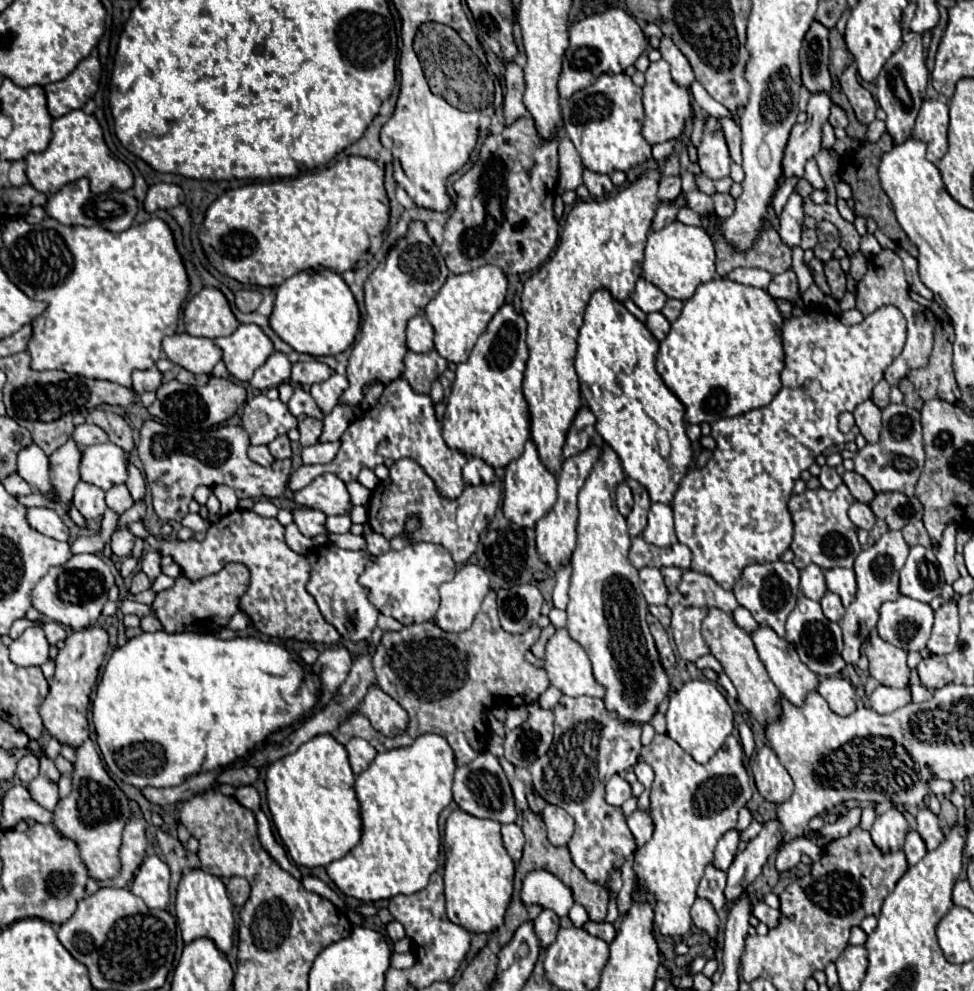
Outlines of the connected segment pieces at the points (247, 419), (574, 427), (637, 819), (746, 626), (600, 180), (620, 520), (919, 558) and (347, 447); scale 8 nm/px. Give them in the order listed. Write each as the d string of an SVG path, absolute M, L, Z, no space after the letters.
M266 395L248 399L242 411L242 427L250 435L252 445L268 445L296 425L298 419L288 411L288 407L280 399L270 401Z
M582 403L578 415L574 417L568 435L566 435L566 443L564 443L564 457L572 457L578 455L580 451L584 451L584 447L588 447L588 443L598 441L598 433L594 429L594 415L588 409L586 403Z
M634 811L628 817L628 827L636 839L636 849L642 847L652 835L652 819L648 819L646 811Z
M738 607L734 613L734 619L736 619L736 623L744 629L744 631L748 631L748 633L752 633L756 627L758 627L758 623L756 623L756 619L752 617L752 613L748 611L748 609L744 609L744 607Z
M584 167L584 185L588 187L588 191L590 191L590 195L592 195L594 199L606 197L606 195L612 191L612 187L614 187L608 175L594 173L594 171L590 171L590 169L586 169L586 167Z
M604 445L604 451L600 453L600 459L596 467L592 469L592 475L586 479L580 495L578 495L578 543L572 553L572 579L570 579L570 591L568 591L568 621L566 629L570 637L588 653L594 669L594 679L604 687L604 705L608 711L616 713L620 721L644 725L650 723L650 719L658 713L658 707L670 693L670 675L662 667L660 655L656 651L654 639L650 635L646 613L648 603L644 595L640 595L638 585L638 569L632 567L628 561L630 551L630 537L626 519L620 515L616 507L616 485L624 481L624 471L620 467L618 455Z
M914 545L906 565L900 569L900 593L930 603L936 595L940 595L942 585L944 579L934 551L922 545Z
M396 379L384 387L384 393L376 407L368 409L352 421L342 435L342 443L334 461L326 465L302 465L292 473L288 485L292 491L300 491L316 477L328 471L338 475L344 483L350 483L358 477L360 469L364 467L374 469L376 465L382 465L382 463L390 467L394 461L402 457L416 459L422 465L422 469L434 479L436 487L440 487L442 495L448 495L450 499L454 499L464 489L462 467L466 465L468 459L458 449L450 449L446 445L442 437L442 423L436 417L430 395L416 393L406 379Z

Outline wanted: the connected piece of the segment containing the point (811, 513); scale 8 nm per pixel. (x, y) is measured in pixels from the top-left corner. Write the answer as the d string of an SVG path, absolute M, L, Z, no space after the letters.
M842 483L834 491L828 491L824 487L818 489L806 489L800 495L792 495L788 501L788 511L792 515L794 523L794 537L790 549L794 551L794 565L798 569L808 567L810 563L822 567L824 571L844 567L852 569L854 559L860 555L862 547L858 543L856 525L848 519L848 507L852 505L854 497L848 491L848 487Z

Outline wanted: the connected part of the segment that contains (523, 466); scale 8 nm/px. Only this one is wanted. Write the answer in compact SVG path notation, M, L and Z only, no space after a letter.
M532 439L526 441L524 451L520 457L516 457L508 469L506 469L506 477L504 477L504 515L506 519L514 521L520 527L534 527L536 521L546 515L546 511L550 511L552 503L556 503L558 497L558 475L554 471L550 471L540 455L538 449L534 445Z

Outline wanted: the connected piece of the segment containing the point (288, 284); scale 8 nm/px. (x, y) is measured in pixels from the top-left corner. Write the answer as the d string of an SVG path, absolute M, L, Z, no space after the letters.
M330 269L300 271L276 287L270 327L298 353L308 353L314 357L338 355L354 343L360 327L360 311L354 295L338 273Z

